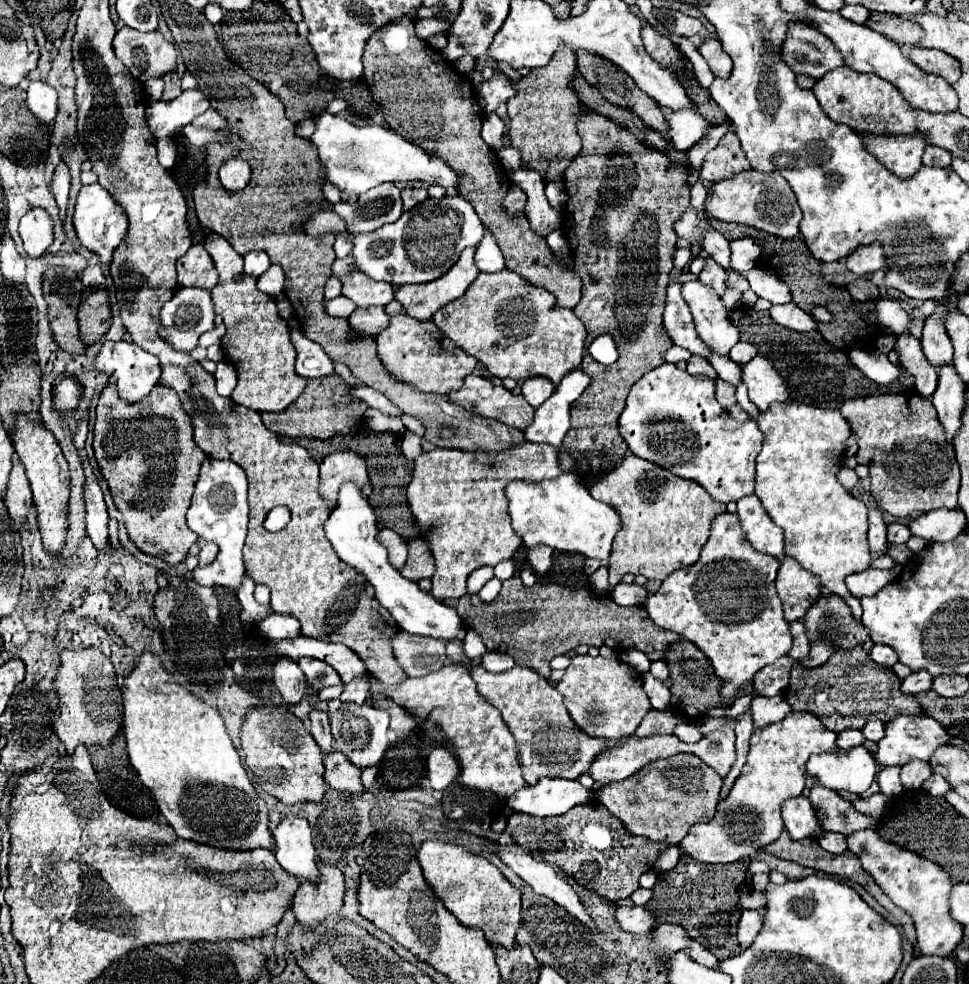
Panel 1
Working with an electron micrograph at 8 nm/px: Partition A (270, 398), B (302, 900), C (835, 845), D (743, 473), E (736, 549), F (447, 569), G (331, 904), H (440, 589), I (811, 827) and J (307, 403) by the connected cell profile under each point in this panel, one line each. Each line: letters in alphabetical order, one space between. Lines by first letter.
A
B G
C
D
E
F H
I
J

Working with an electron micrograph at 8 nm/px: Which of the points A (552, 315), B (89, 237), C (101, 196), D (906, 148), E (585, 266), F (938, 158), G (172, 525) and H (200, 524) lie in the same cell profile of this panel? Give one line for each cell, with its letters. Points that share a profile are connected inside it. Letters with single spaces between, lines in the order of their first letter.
A
B C
D
E
F
G
H

